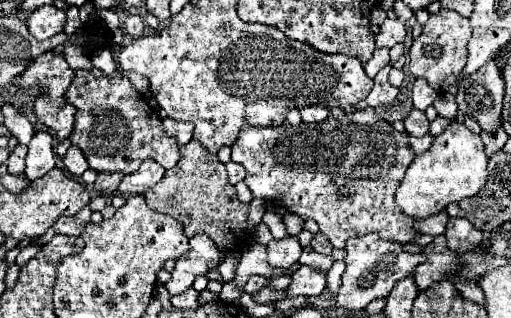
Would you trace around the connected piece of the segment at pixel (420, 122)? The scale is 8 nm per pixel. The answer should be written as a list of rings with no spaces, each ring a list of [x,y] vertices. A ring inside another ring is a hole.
[[[411,110],[411,114],[403,122],[405,122],[407,134],[411,134],[411,136],[425,136],[429,132],[429,120],[427,120],[425,112],[421,112],[421,110]]]

